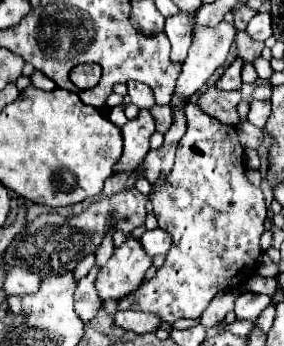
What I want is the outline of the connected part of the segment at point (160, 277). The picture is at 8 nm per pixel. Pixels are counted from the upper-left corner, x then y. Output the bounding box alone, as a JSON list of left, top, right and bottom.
[118,102,266,324]

